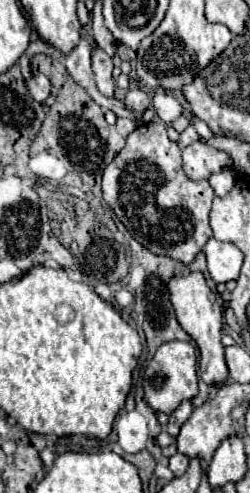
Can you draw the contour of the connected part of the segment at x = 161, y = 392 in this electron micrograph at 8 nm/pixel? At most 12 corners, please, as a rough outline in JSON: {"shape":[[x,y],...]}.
{"shape":[[164,342],[142,382],[154,412],[172,414],[198,392],[196,352]]}

